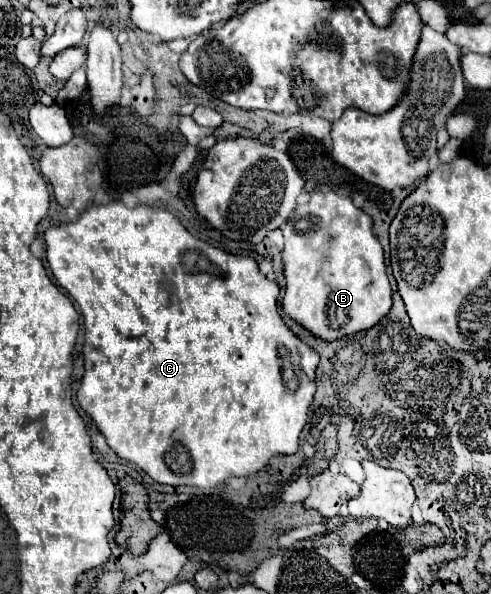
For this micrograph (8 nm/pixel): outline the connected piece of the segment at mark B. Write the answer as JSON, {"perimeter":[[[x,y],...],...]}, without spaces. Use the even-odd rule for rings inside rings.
{"perimeter":[[[314,190],[310,202],[298,206],[288,218],[284,232],[284,276],[286,294],[282,300],[284,312],[308,328],[322,340],[336,340],[340,336],[372,328],[392,306],[392,288],[386,276],[384,252],[378,238],[372,234],[372,218],[352,204],[350,196],[340,196],[334,190]]]}

